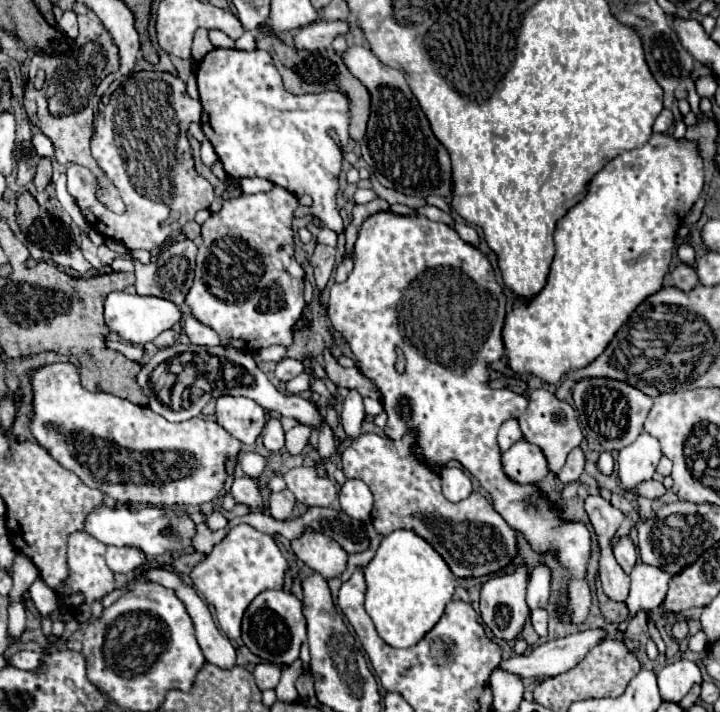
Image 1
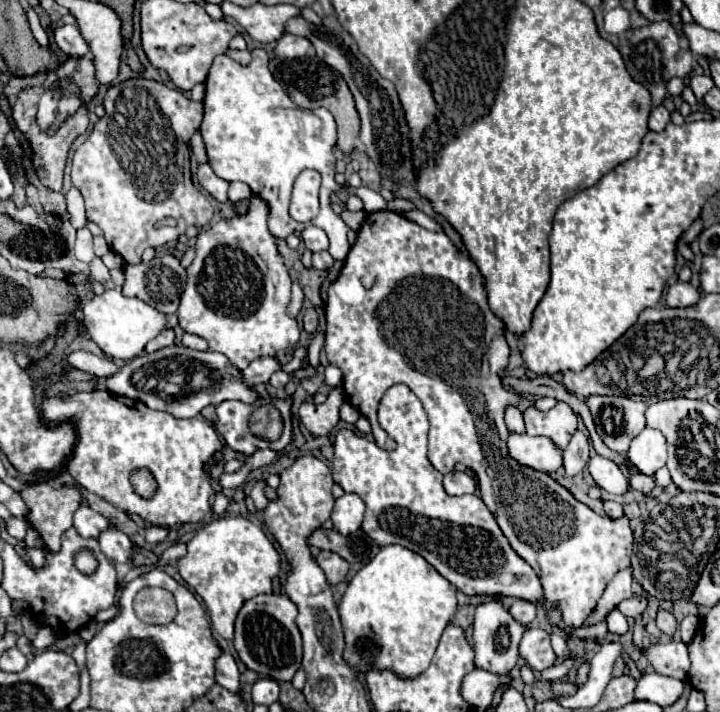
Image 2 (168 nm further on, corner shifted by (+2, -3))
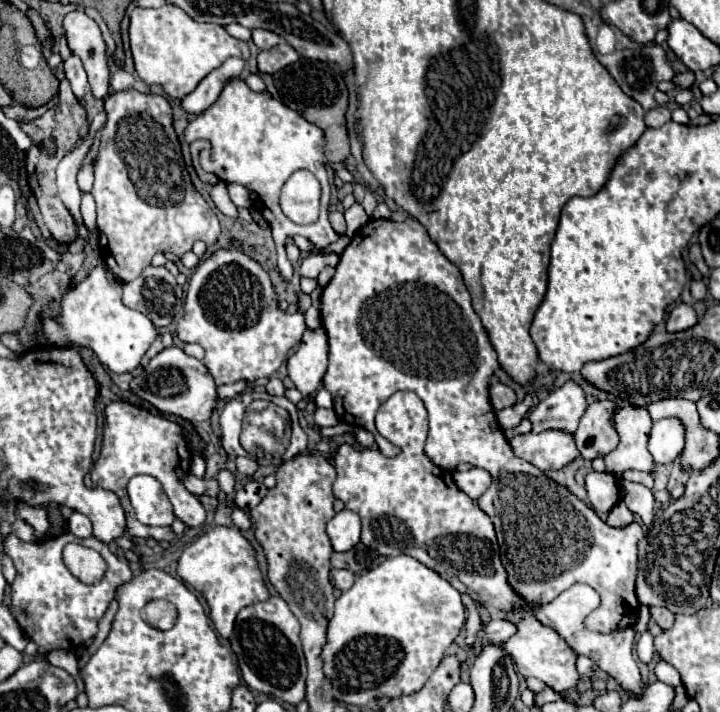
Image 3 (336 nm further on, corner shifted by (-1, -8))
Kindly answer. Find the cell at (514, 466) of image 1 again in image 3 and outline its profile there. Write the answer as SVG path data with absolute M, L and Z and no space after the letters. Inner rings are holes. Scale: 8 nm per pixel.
M562 430L516 436L510 440L510 446L518 458L534 464L540 470L560 470L580 454L574 444L574 434Z

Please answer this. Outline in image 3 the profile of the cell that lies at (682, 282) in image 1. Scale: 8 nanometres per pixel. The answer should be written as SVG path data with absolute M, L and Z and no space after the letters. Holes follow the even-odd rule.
M678 304L666 320L666 330L668 332L682 332L686 328L692 328L696 322L698 322L698 318L696 318L694 308L688 304Z

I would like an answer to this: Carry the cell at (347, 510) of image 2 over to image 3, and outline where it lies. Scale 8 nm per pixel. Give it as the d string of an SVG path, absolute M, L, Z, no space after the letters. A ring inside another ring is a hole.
M352 510L338 512L326 524L326 534L334 552L348 552L360 542L360 516Z

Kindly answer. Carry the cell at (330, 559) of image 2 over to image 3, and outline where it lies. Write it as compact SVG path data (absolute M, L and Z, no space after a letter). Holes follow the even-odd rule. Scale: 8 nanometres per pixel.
M332 570L330 572L330 580L332 580L332 586L334 588L338 588L338 590L348 590L352 584L354 584L354 572L350 572L350 570Z

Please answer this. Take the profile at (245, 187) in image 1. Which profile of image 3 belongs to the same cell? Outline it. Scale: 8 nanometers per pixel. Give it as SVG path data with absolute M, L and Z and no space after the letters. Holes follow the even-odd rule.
M228 184L228 194L230 194L230 200L236 204L236 206L246 206L250 208L250 194L244 186L240 184Z

